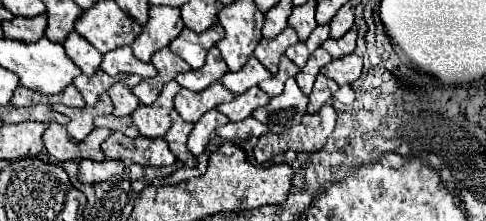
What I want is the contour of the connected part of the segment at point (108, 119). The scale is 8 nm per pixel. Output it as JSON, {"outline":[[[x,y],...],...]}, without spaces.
{"outline":[[[103,115],[103,117],[95,119],[95,127],[107,127],[107,129],[111,129],[111,131],[121,131],[121,133],[125,133],[125,135],[127,135],[127,137],[131,137],[131,139],[139,137],[139,131],[137,131],[137,127],[133,125],[131,117]]]}

